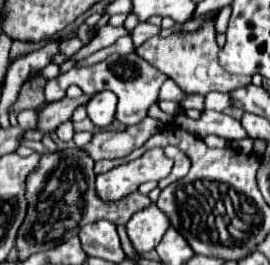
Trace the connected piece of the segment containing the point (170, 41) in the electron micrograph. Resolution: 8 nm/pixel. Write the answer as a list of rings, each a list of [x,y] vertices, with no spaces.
[[[207,18],[195,32],[175,32],[167,38],[153,36],[143,42],[135,52],[149,64],[159,68],[163,74],[167,74],[171,80],[175,80],[185,92],[197,92],[205,96],[211,90],[231,92],[239,86],[247,86],[251,82],[251,76],[235,76],[225,72],[217,64],[217,50],[219,46],[215,42],[215,18]]]

